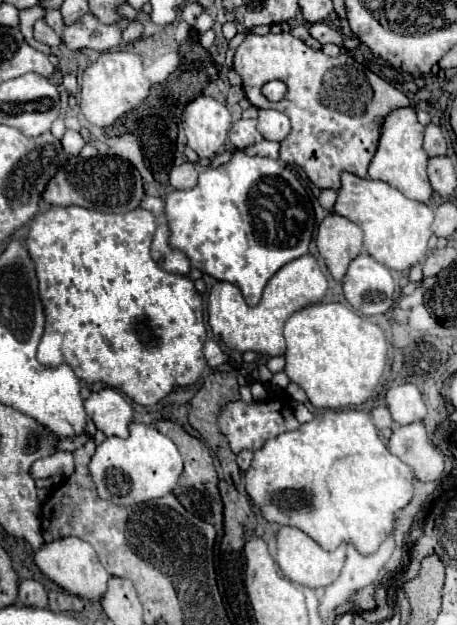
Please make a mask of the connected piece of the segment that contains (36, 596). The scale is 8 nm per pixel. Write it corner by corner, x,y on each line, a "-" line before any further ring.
24,580
18,586
18,602
26,604
30,608
46,608
48,606
48,596
46,596
46,590
40,582

